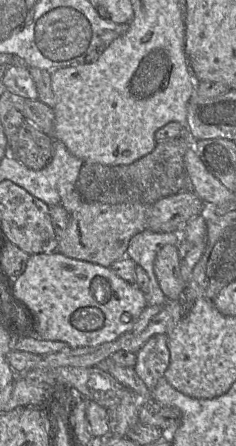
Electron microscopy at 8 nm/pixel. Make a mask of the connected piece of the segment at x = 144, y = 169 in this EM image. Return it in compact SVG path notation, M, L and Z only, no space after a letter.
M187 130L187 132L177 138L157 142L155 149L151 153L129 165L110 166L96 162L84 162L80 169L75 189L80 194L84 202L99 202L110 205L127 203L151 205L167 196L191 190L189 188L189 177L184 163L184 156L190 142L193 142L193 139Z

